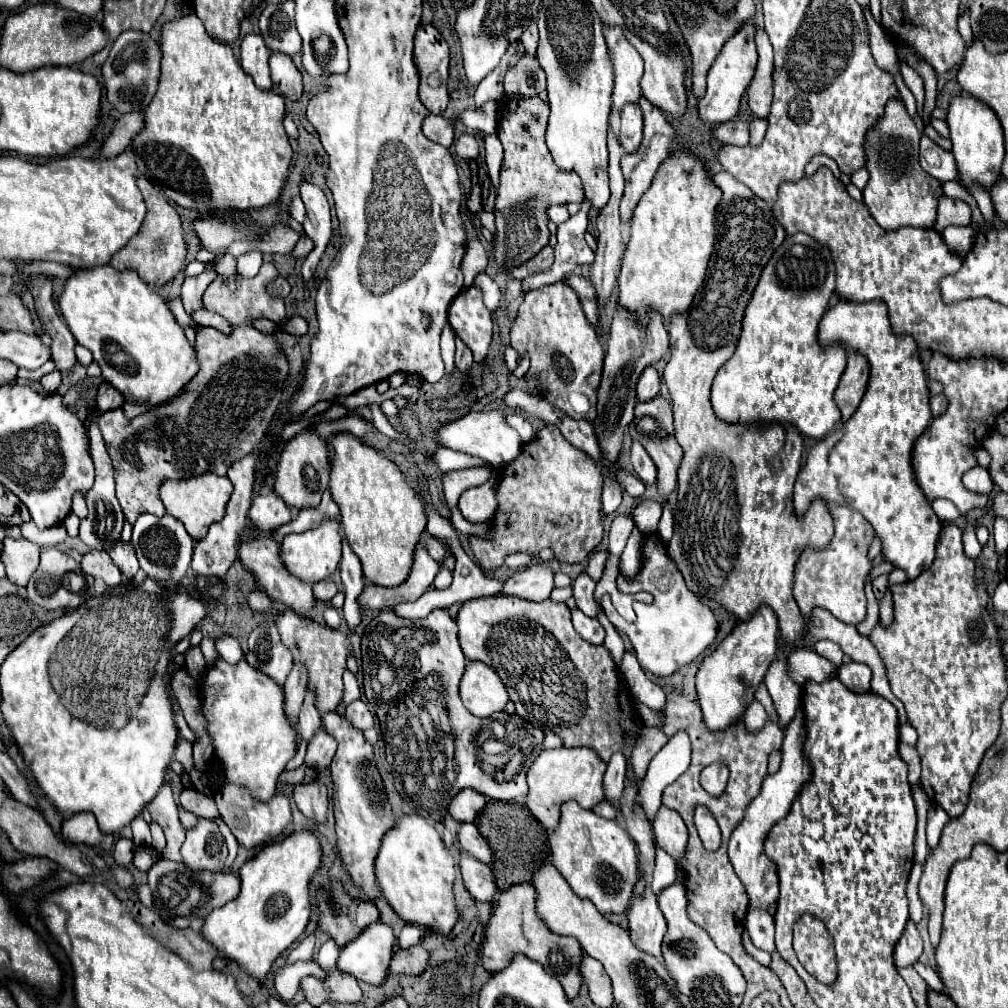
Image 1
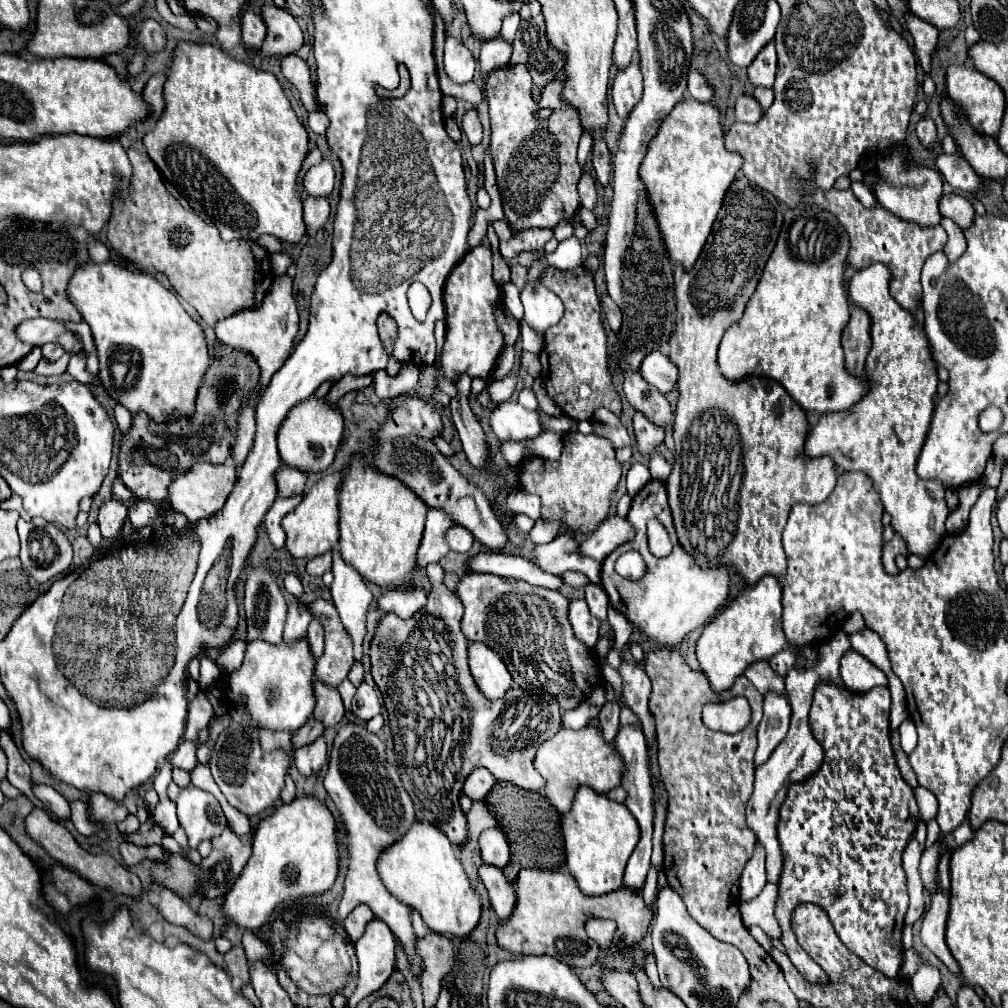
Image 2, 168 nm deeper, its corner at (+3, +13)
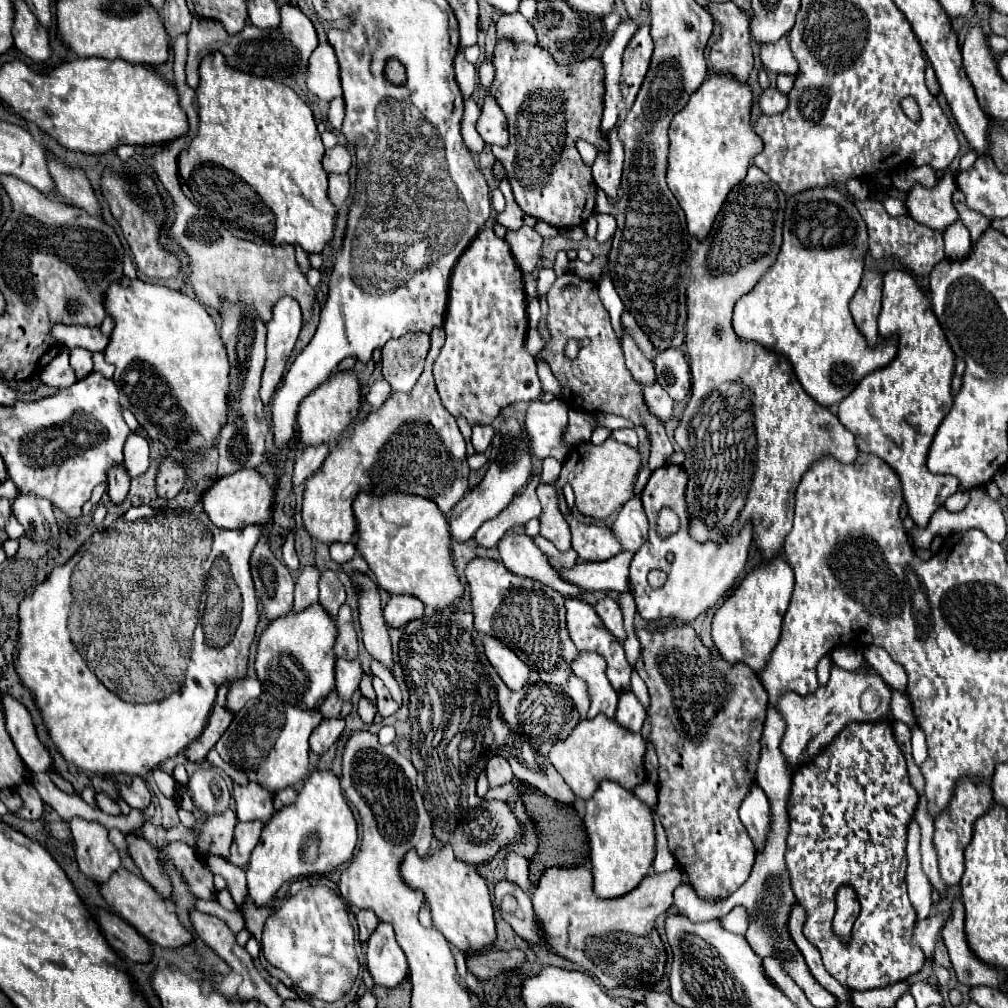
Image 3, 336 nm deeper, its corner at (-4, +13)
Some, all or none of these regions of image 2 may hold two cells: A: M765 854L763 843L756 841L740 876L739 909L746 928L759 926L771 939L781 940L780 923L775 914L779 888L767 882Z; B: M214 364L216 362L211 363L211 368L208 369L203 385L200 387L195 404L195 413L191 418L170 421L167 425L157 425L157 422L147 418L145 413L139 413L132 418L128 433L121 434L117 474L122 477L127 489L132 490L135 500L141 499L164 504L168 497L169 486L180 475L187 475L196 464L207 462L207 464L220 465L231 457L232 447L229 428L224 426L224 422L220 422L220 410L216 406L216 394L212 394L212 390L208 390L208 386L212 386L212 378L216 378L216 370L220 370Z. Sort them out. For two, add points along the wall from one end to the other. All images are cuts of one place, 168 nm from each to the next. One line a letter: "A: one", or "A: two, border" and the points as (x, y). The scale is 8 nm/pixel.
A: two, border (767, 882), (757, 895), (748, 900), (740, 901)
B: one

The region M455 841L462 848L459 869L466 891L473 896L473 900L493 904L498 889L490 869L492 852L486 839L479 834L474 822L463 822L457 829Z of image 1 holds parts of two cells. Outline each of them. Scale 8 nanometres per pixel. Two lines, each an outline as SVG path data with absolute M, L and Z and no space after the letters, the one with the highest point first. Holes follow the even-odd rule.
M463 822L455 835L455 841L462 850L475 857L478 861L490 865L492 862L491 848L482 835L479 834L474 822Z
M461 849L460 854L459 869L461 869L460 872L463 876L466 891L473 896L473 900L493 904L496 901L496 896L498 896L498 889L490 865L478 861L465 850Z

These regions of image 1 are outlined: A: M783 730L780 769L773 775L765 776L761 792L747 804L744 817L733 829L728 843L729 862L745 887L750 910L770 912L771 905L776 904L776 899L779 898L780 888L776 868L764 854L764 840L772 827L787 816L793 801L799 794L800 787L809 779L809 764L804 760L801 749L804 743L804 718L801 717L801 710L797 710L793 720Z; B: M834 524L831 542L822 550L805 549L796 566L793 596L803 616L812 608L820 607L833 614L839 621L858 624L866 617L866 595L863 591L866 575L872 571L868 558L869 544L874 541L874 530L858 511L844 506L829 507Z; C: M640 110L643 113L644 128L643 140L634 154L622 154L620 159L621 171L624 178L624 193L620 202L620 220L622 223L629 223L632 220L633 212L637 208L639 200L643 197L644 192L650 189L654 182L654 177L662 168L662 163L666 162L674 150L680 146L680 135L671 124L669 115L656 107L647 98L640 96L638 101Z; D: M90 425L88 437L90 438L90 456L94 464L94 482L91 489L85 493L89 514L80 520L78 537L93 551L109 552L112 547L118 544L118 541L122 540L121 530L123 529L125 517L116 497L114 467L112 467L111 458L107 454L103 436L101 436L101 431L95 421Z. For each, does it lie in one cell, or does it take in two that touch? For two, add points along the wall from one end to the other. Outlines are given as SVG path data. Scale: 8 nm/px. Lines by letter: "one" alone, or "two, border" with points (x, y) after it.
A: one
B: one
C: one
D: one

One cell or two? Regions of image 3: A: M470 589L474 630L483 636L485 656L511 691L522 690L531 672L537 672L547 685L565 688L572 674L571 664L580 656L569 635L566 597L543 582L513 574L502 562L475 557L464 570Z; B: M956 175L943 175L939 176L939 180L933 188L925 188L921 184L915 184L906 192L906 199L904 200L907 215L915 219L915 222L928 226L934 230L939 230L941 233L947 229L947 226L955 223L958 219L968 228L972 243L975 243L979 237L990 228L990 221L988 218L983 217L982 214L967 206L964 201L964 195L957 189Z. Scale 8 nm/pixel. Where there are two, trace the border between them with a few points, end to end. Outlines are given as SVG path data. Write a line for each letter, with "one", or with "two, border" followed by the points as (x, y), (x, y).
A: two, border (483, 636), (485, 634), (504, 643), (532, 670)
B: two, border (958, 189), (951, 197), (951, 203), (957, 212), (958, 219)

